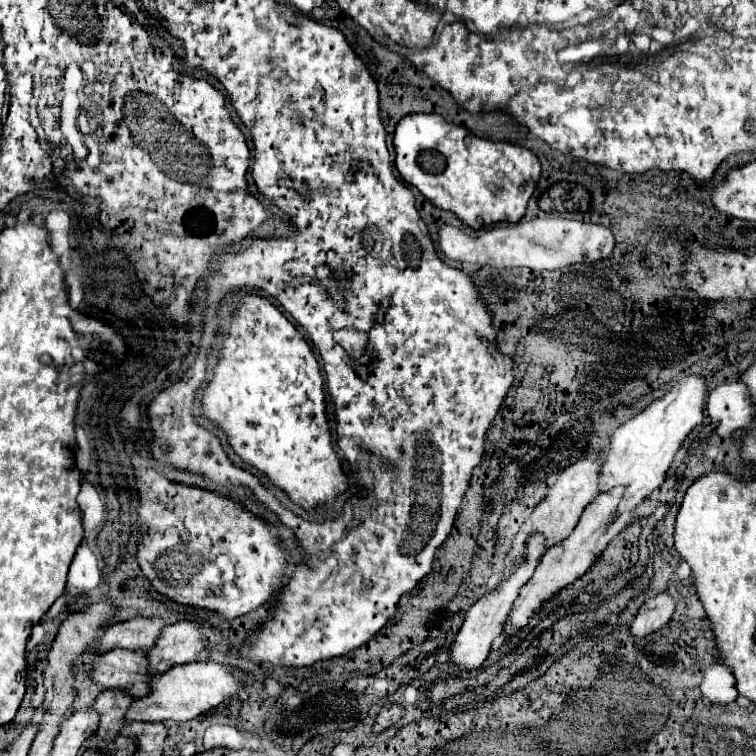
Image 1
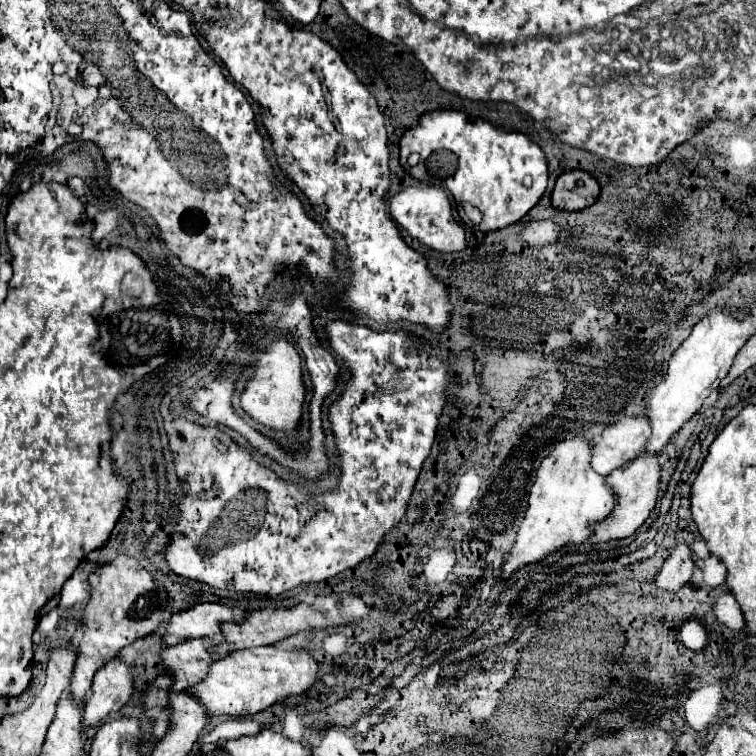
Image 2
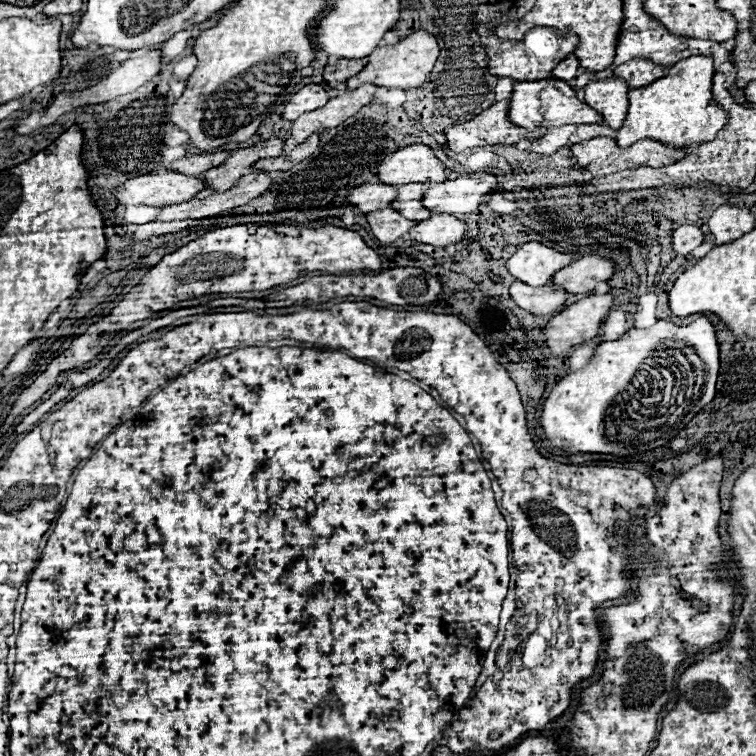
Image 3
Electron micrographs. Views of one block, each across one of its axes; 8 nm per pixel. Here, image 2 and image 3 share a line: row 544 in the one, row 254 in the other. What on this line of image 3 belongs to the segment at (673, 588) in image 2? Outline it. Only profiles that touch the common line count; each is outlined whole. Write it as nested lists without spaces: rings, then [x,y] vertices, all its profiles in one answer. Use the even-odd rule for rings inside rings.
[[[686,224],[686,226],[680,226],[678,230],[674,230],[672,234],[672,248],[678,256],[686,256],[690,254],[696,246],[700,246],[704,242],[704,234],[698,226],[692,226],[692,224]]]

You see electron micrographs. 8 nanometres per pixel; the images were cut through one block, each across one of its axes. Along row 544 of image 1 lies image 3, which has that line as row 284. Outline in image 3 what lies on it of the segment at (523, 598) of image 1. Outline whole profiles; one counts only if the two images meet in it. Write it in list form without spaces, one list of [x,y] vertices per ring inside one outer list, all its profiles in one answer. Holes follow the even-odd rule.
[[[586,256],[556,272],[552,282],[570,294],[590,294],[594,286],[602,280],[608,280],[614,270],[616,266],[610,260],[600,256]]]

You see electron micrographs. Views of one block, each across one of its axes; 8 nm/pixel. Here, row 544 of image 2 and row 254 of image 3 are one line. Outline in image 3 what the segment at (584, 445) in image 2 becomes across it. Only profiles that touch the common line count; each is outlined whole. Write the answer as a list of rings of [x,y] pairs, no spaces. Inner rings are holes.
[[[526,242],[514,252],[512,258],[506,260],[506,268],[516,280],[528,286],[544,286],[558,270],[574,260],[578,260],[578,256],[560,254],[540,242]]]

